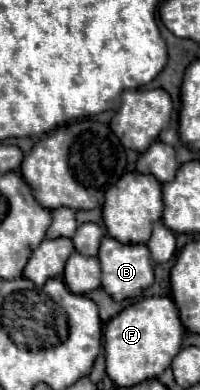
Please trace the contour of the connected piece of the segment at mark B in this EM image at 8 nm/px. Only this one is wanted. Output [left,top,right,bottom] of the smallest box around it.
[98,237,154,301]

